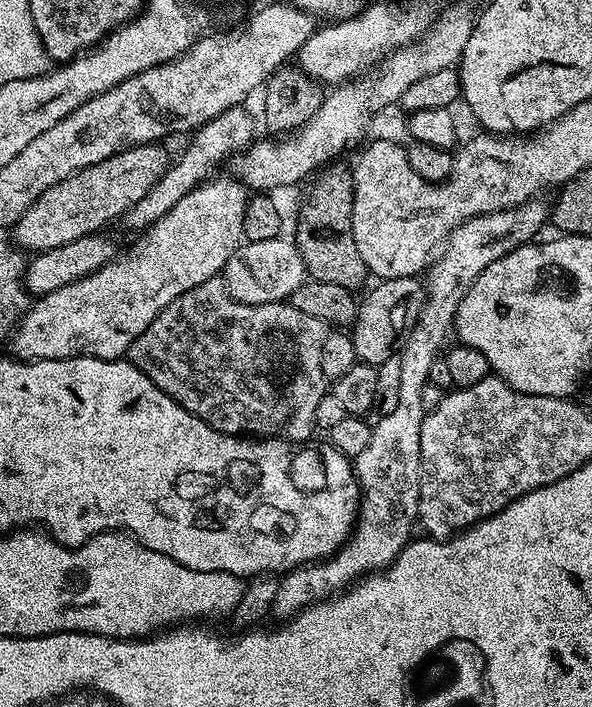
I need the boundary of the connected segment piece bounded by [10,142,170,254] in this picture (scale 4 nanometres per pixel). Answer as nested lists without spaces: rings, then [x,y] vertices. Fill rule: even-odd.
[[[159,143],[138,144],[131,148],[125,148],[123,152],[115,152],[110,158],[98,162],[89,168],[83,168],[70,178],[58,182],[56,186],[50,186],[46,194],[34,201],[11,229],[10,235],[21,249],[32,254],[39,254],[50,250],[54,246],[66,246],[66,242],[74,242],[83,236],[91,236],[99,233],[103,224],[111,220],[116,221],[129,212],[137,202],[149,194],[152,187],[162,178],[170,165],[168,152]]]

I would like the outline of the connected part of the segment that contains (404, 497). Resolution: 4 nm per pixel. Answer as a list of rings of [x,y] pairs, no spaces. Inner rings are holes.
[[[533,198],[516,208],[506,208],[502,212],[487,212],[470,218],[458,225],[444,241],[438,255],[426,269],[428,280],[426,279],[424,290],[424,305],[420,308],[418,318],[408,329],[405,342],[398,353],[402,366],[394,410],[390,414],[379,417],[372,424],[370,442],[366,446],[366,450],[362,450],[362,454],[358,454],[354,458],[356,480],[360,483],[360,510],[356,518],[356,527],[352,529],[352,535],[348,537],[347,542],[333,556],[328,556],[324,560],[313,560],[311,564],[303,564],[302,567],[294,568],[291,572],[283,573],[279,577],[277,594],[274,596],[271,609],[275,615],[280,615],[280,618],[291,618],[308,605],[343,592],[361,576],[387,568],[393,558],[413,539],[412,524],[414,528],[418,520],[416,511],[420,501],[420,439],[422,438],[422,422],[426,415],[422,408],[422,390],[429,383],[430,366],[434,363],[434,358],[445,351],[444,339],[453,331],[462,298],[468,293],[470,286],[478,278],[478,274],[482,274],[482,270],[486,270],[486,266],[490,266],[490,262],[498,262],[498,258],[502,258],[513,248],[519,248],[520,245],[529,243],[535,237],[532,235],[543,224],[547,225],[549,220],[549,205],[547,203],[544,205],[540,198]]]

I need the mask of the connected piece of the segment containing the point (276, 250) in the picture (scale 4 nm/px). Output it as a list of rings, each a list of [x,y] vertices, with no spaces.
[[[279,236],[263,242],[247,241],[227,260],[222,279],[236,301],[244,305],[264,305],[287,301],[307,279],[305,263],[293,239]]]

